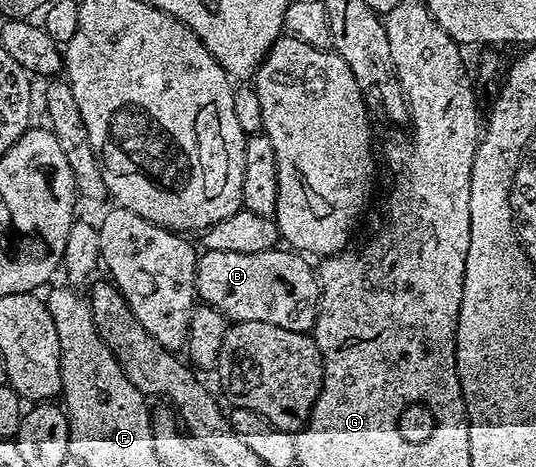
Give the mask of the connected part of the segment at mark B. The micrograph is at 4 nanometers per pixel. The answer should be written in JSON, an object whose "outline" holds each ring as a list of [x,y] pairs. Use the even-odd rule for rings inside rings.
{"outline":[[[274,249],[263,253],[219,253],[202,250],[195,273],[197,299],[202,304],[215,308],[226,320],[235,323],[268,321],[271,325],[279,325],[279,329],[312,332],[313,323],[317,320],[317,299],[321,296],[314,268],[309,268],[310,260],[304,254],[292,249],[281,250]]]}

